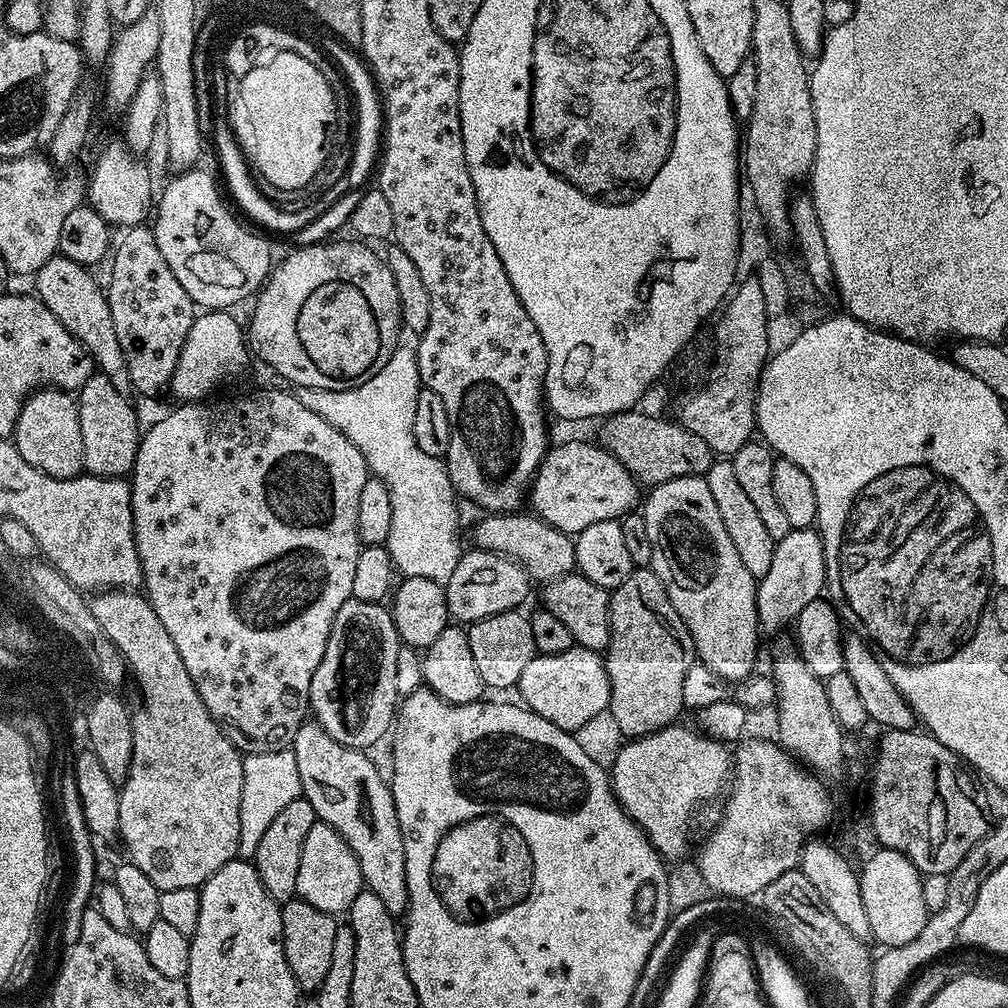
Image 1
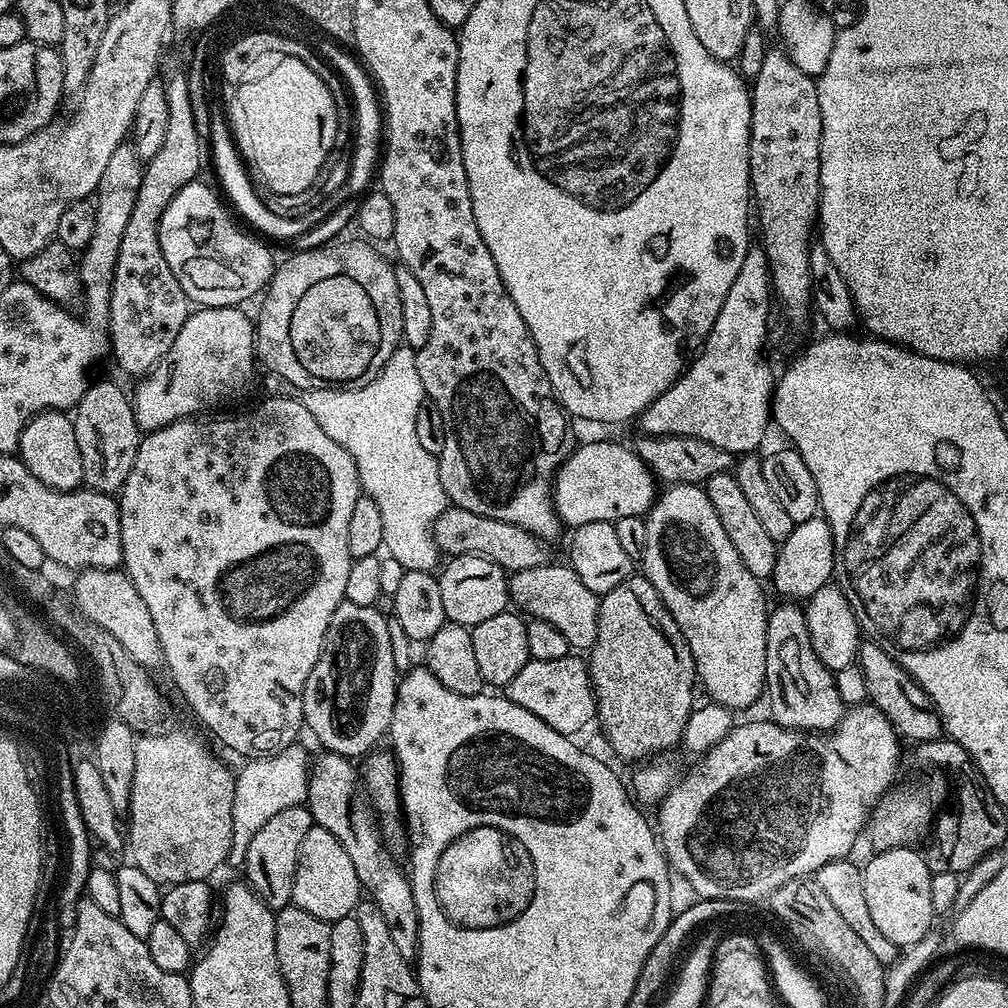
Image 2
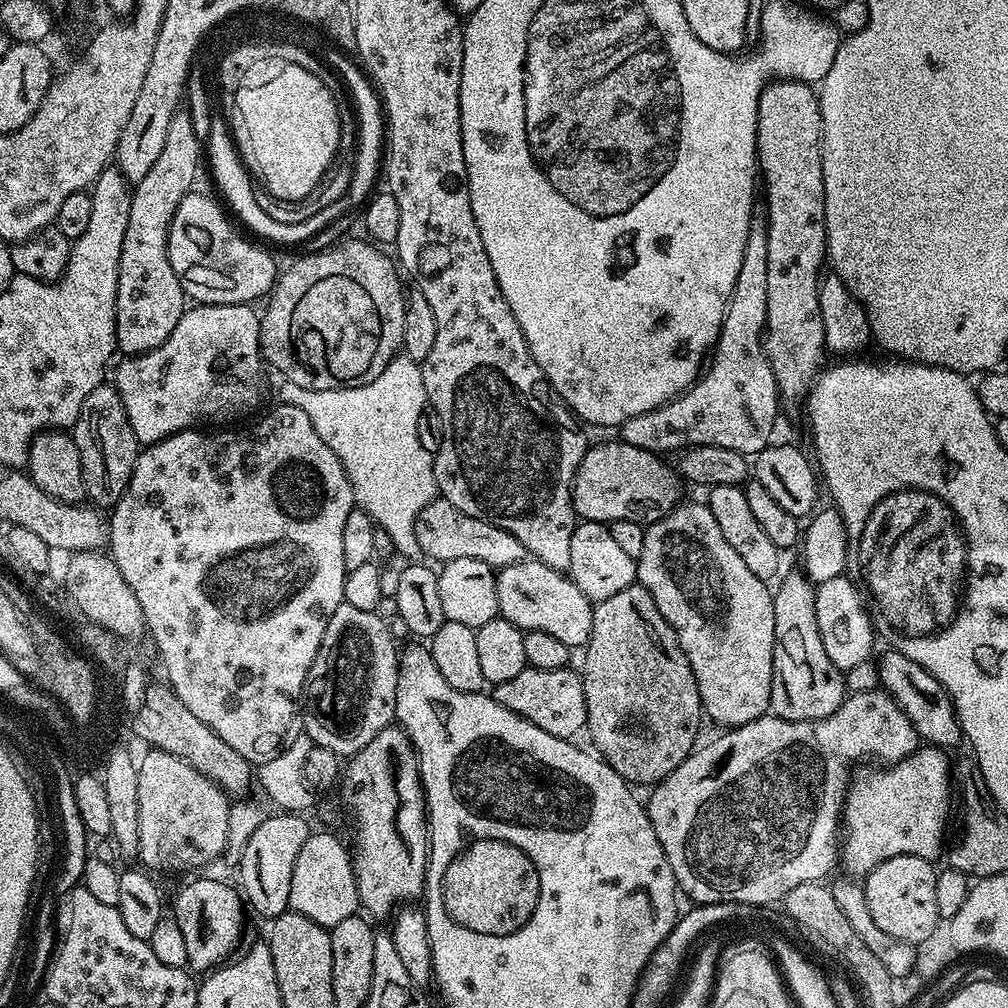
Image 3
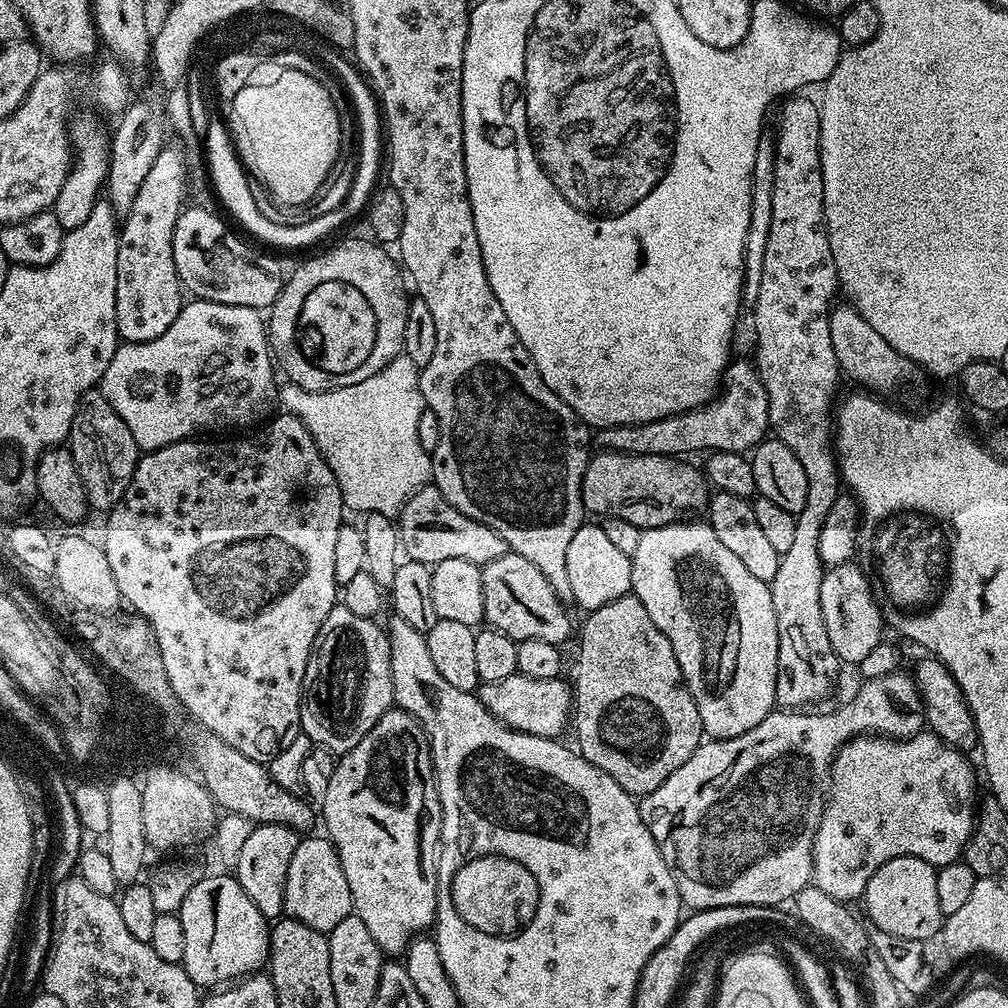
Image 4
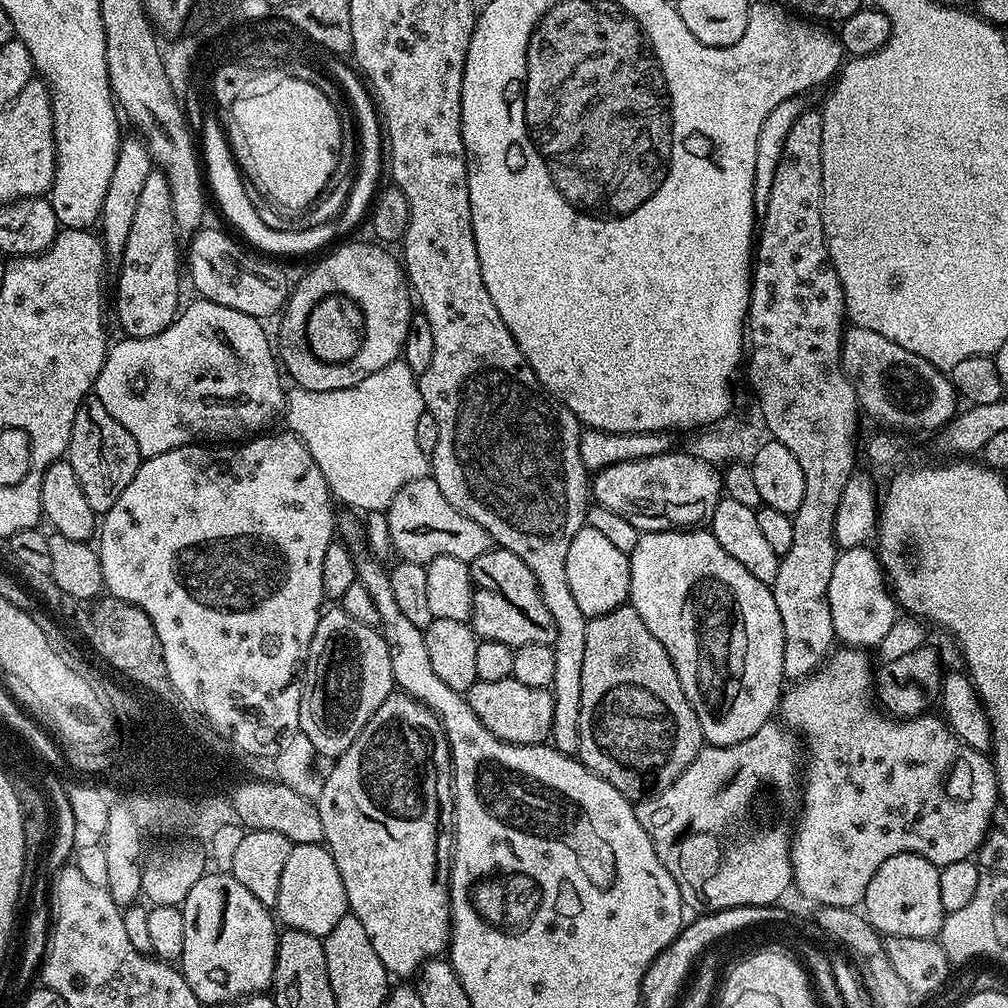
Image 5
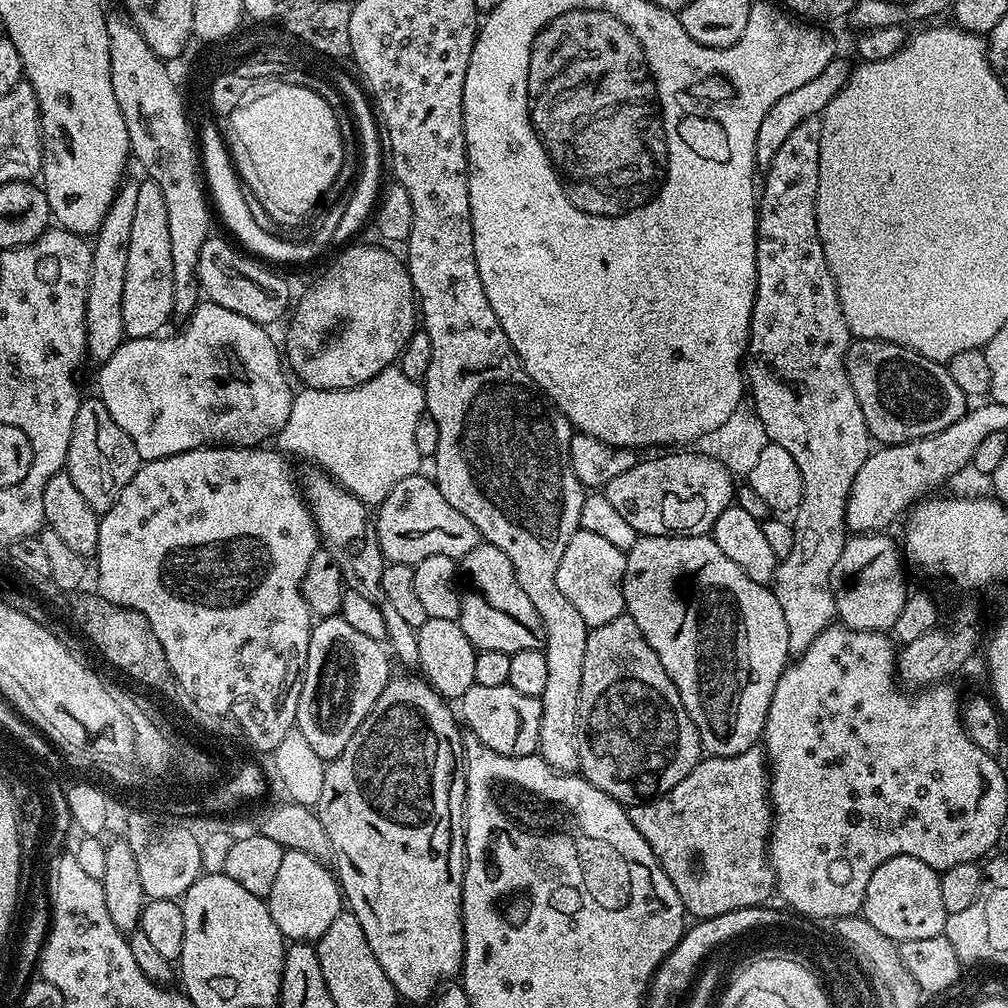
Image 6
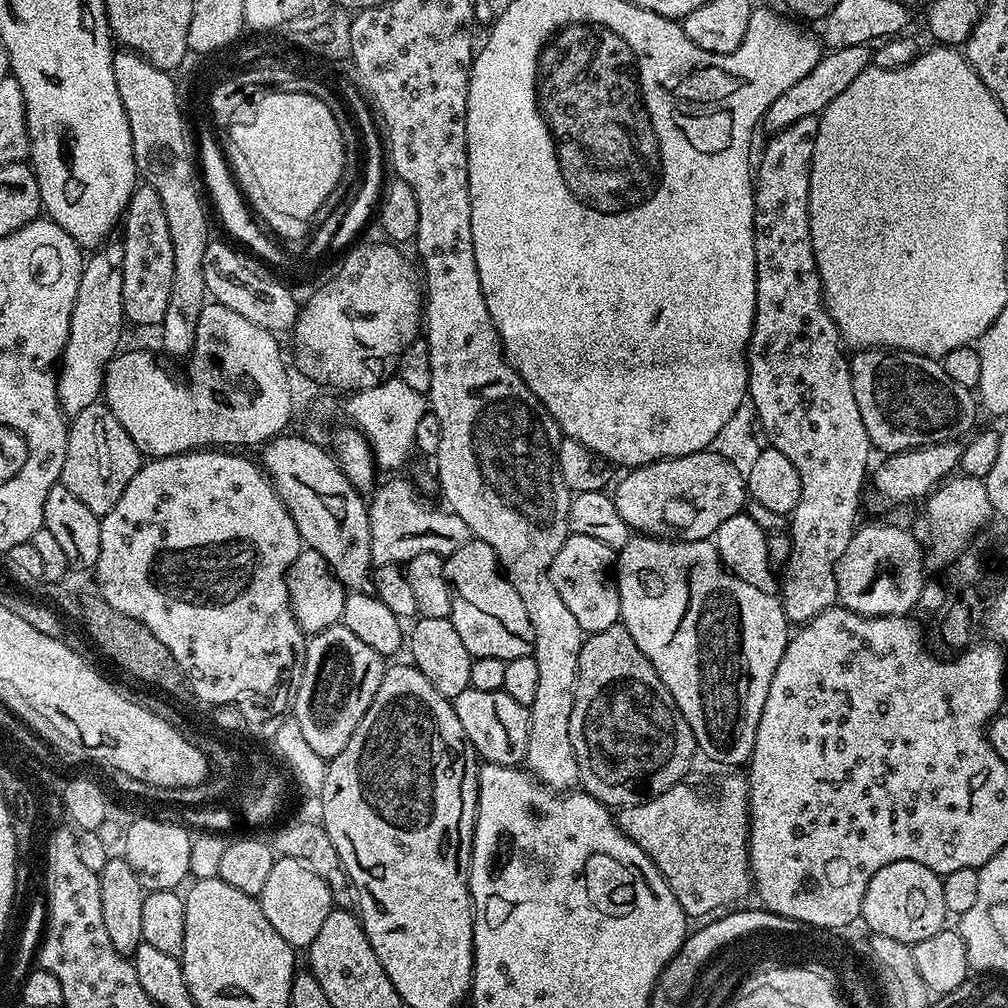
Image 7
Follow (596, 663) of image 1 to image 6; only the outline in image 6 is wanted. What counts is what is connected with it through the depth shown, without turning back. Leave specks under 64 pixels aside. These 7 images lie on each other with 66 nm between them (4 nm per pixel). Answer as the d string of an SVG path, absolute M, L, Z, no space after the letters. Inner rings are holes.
M474 683L458 701L458 716L463 727L480 744L485 744L496 754L503 756L535 756L540 746L542 730L542 706L540 697L518 694L508 684L482 686ZM460 708L460 712L459 712ZM464 719L464 720L463 720ZM468 727L468 728L467 728Z

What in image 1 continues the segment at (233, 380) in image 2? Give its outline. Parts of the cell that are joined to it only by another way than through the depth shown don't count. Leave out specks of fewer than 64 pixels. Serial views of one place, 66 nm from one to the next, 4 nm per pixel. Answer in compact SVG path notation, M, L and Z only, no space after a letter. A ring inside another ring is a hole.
M208 310L197 315L190 326L186 342L182 346L182 354L176 363L176 371L172 373L170 392L180 402L200 402L211 394L215 388L232 380L250 361L250 349L246 343L246 332L228 310Z

